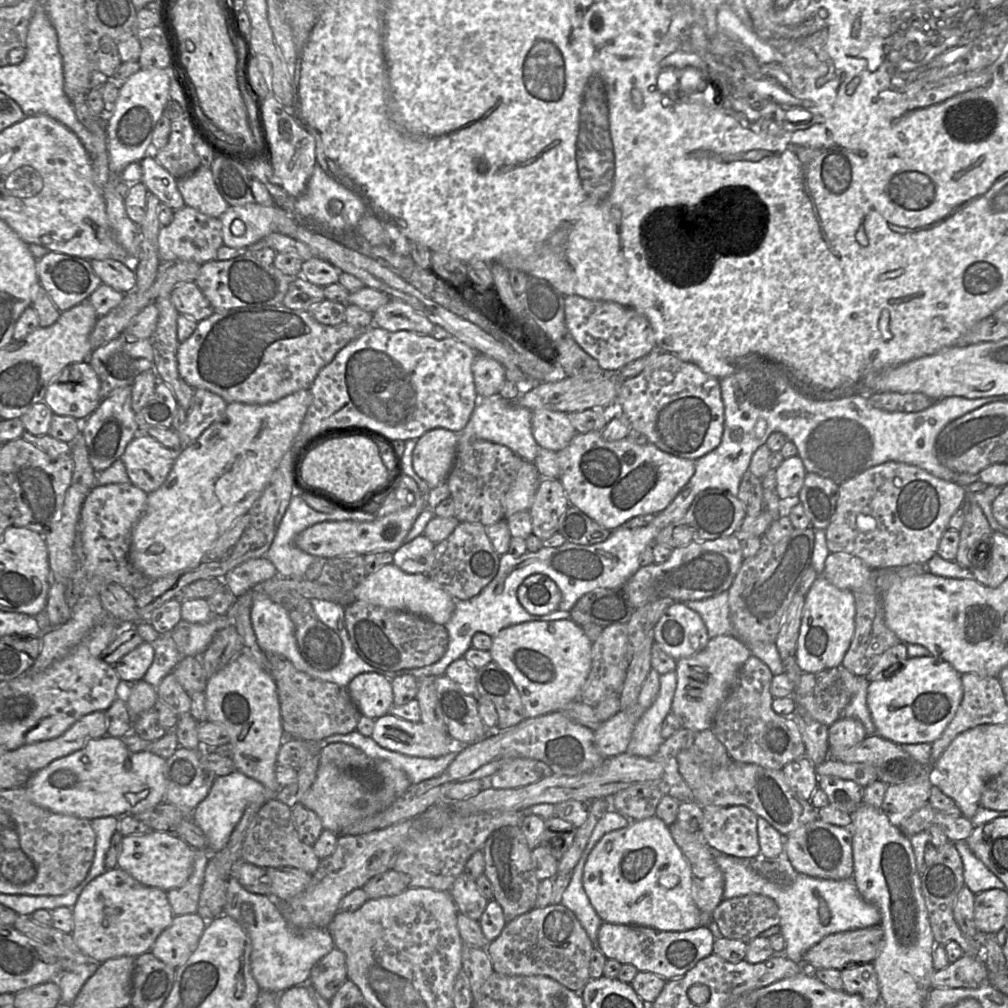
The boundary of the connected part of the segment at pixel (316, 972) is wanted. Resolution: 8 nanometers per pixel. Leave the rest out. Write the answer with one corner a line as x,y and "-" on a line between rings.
334,947
314,964
310,972
308,985
315,994
330,1002
346,980
345,955
341,950

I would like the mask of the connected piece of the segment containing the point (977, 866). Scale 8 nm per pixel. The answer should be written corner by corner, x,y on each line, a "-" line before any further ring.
966,840
953,842
962,863
965,885
975,894
989,889
1006,889
1004,883
978,859

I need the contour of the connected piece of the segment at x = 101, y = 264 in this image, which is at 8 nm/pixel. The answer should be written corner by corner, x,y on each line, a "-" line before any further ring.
114,259
91,260
90,262
102,283
122,293
127,293
136,287
133,262
123,263

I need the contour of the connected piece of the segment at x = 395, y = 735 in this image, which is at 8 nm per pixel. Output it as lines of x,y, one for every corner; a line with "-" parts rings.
389,712
375,719
370,737
385,749
424,758
458,753
462,745
448,733
431,728
421,721
411,722

